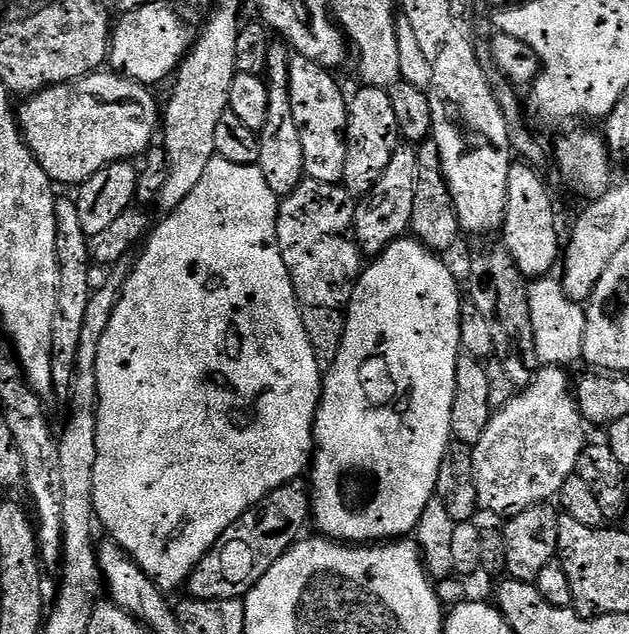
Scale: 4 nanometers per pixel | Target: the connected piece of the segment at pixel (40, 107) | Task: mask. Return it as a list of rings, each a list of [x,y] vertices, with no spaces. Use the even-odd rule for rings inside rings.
[[[96,72],[94,74],[88,74],[85,78],[77,78],[74,82],[63,82],[60,86],[50,86],[49,89],[42,90],[40,94],[30,95],[30,97],[24,101],[27,103],[24,104],[23,111],[21,109],[18,111],[17,117],[23,136],[27,140],[27,146],[35,153],[35,159],[39,161],[43,171],[50,176],[52,183],[60,184],[59,182],[64,182],[67,186],[73,185],[72,187],[76,184],[82,184],[86,182],[87,179],[92,178],[98,170],[105,168],[109,164],[138,159],[138,154],[140,154],[140,156],[146,155],[149,150],[147,145],[149,145],[154,138],[156,141],[157,131],[161,126],[161,102],[158,102],[158,100],[151,95],[152,91],[144,86],[142,82],[135,82],[131,78],[124,78],[123,75],[118,72],[103,73],[104,72]]]

